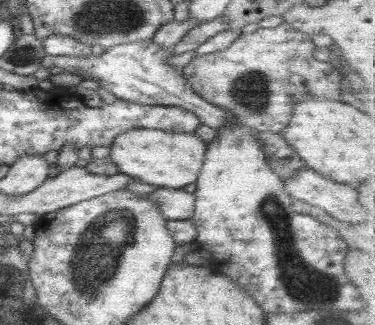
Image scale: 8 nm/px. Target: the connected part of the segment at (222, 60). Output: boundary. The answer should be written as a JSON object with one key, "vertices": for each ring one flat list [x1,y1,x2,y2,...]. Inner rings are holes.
{"vertices":[[281,22,275,27,239,34,221,51,194,56,179,72,201,99,228,111,245,127,281,135,291,117,294,101,304,97,345,99,337,69,332,63,313,59,313,49,310,36]]}

